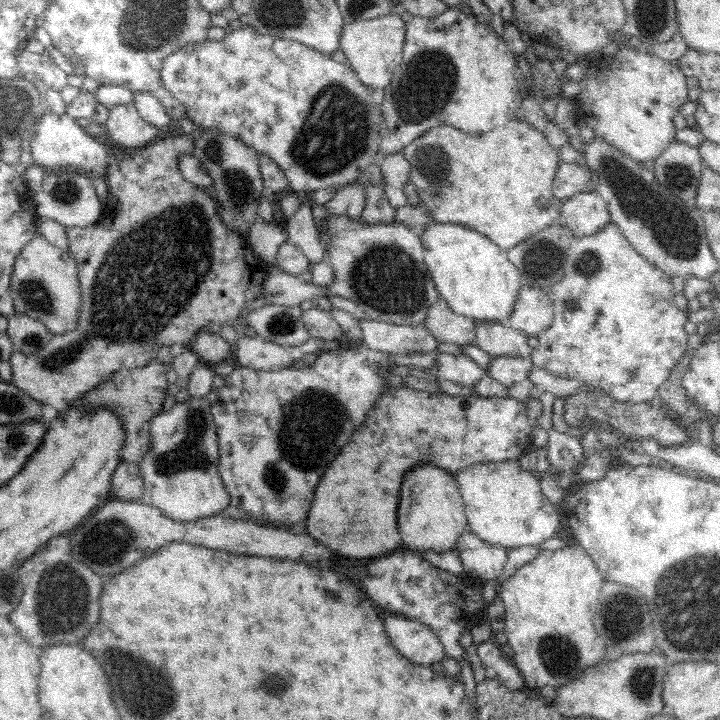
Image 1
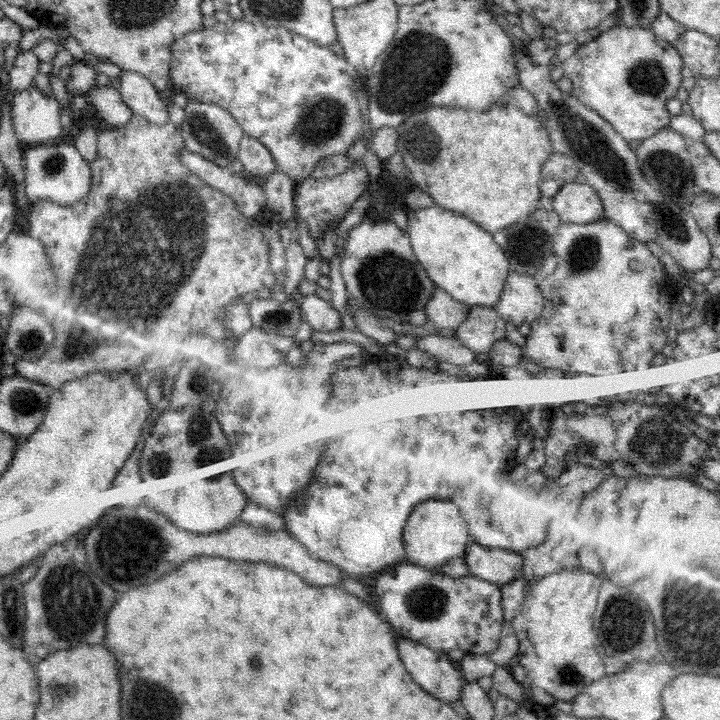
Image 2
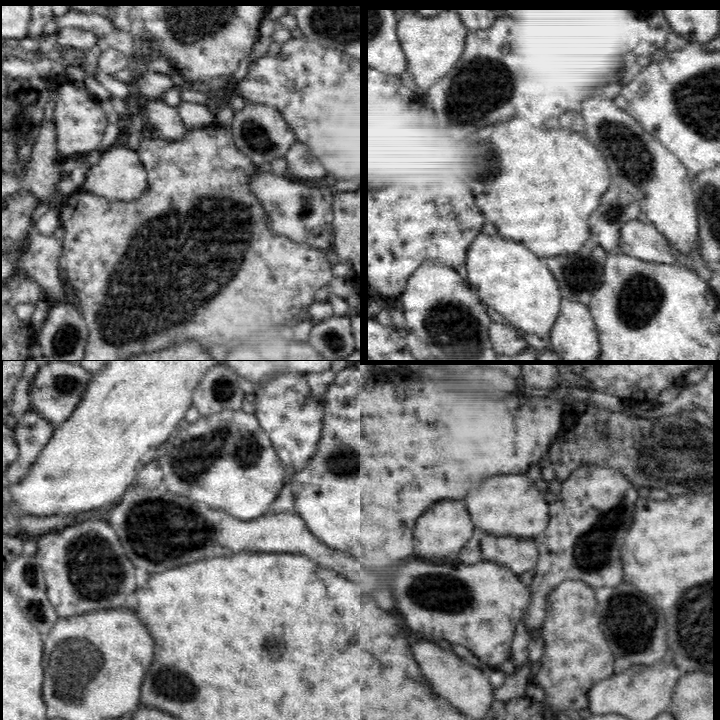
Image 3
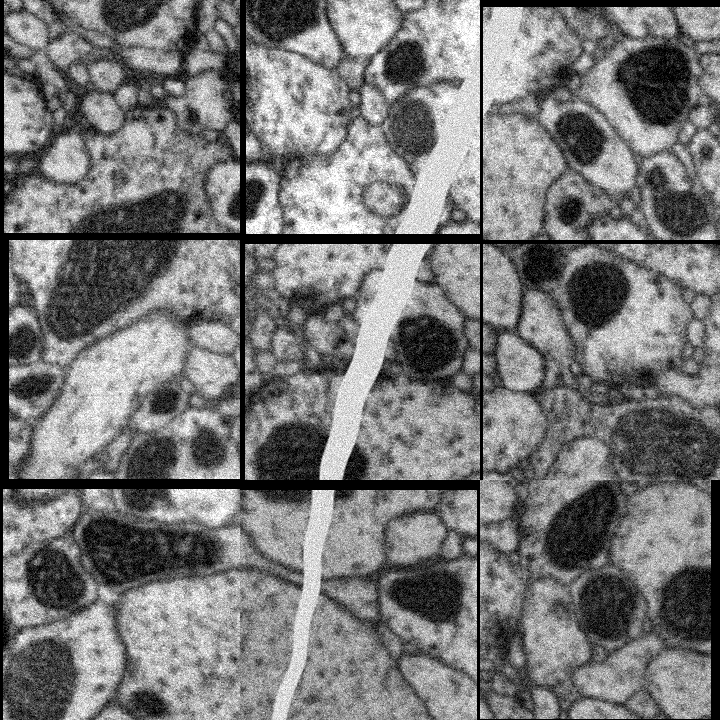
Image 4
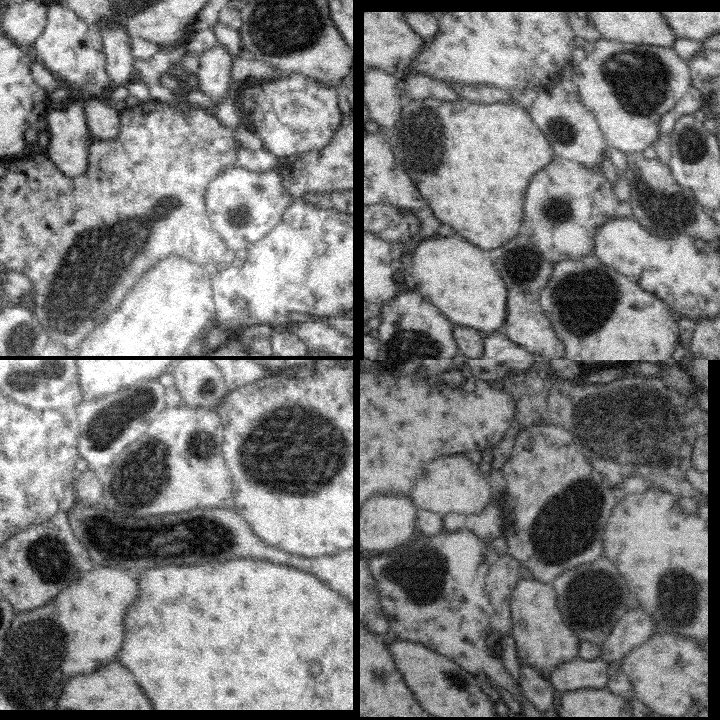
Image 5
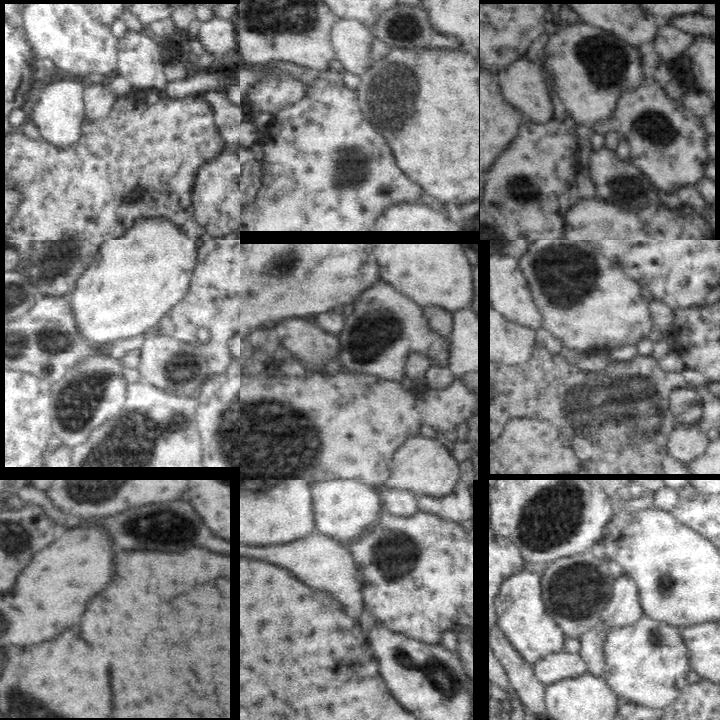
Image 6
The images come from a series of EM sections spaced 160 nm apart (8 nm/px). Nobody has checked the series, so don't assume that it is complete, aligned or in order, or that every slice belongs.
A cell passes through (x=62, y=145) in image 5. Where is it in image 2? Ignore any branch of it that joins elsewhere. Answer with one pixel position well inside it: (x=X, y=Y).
(x=56, y=172)

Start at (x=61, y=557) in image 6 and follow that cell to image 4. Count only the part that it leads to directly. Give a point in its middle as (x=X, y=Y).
(x=59, y=675)

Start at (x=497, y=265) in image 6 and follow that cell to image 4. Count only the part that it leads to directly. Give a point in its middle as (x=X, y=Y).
(x=541, y=325)

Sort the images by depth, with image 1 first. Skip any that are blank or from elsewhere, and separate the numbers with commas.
1, 2, 3, 4, 5, 6

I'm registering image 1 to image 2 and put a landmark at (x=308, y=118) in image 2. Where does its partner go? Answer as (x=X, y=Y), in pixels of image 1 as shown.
(x=316, y=131)

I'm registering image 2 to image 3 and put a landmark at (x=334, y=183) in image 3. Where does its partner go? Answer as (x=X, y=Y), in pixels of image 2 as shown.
(x=278, y=166)

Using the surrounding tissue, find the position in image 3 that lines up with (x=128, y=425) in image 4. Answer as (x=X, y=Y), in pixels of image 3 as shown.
(x=168, y=421)

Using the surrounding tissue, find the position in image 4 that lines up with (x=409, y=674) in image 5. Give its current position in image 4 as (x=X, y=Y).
(x=423, y=689)

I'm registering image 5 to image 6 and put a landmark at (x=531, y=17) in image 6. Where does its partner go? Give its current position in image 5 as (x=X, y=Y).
(x=558, y=37)

